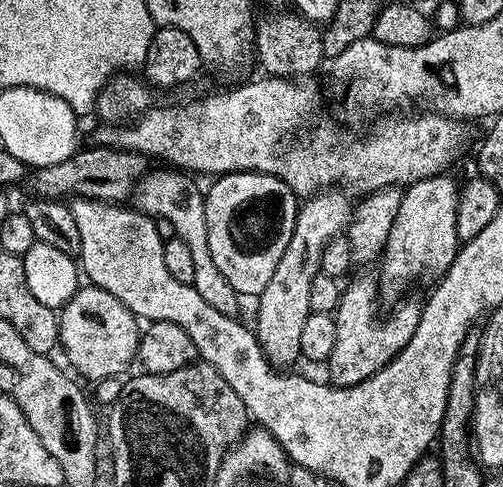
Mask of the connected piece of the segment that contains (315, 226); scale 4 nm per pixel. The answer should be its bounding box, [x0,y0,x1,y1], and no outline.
[254,188,353,368]

